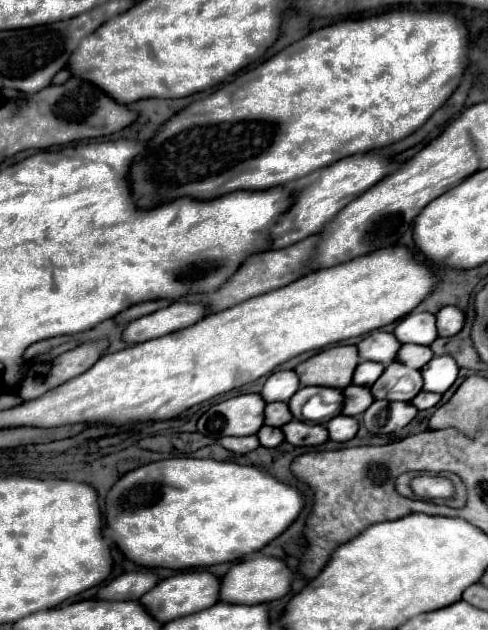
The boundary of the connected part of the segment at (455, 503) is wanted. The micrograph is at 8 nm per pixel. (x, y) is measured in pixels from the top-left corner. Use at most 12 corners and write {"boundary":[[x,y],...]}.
{"boundary":[[450,475],[458,485],[456,497],[446,501],[450,507],[464,507],[466,503],[464,487],[458,477]]}

